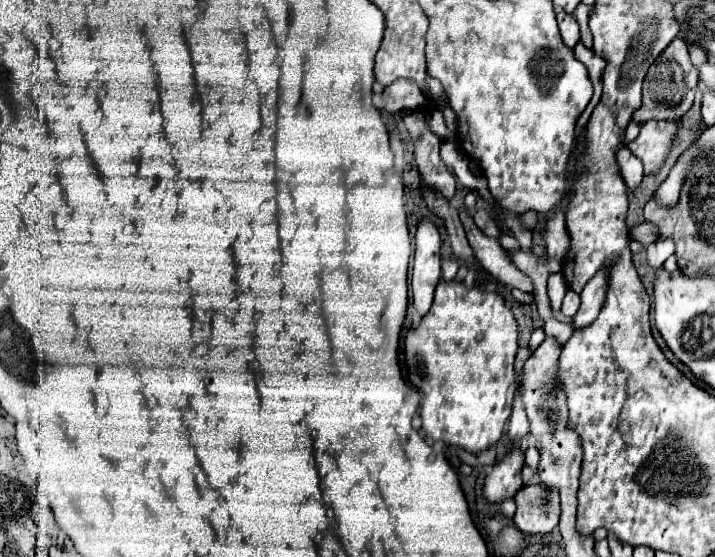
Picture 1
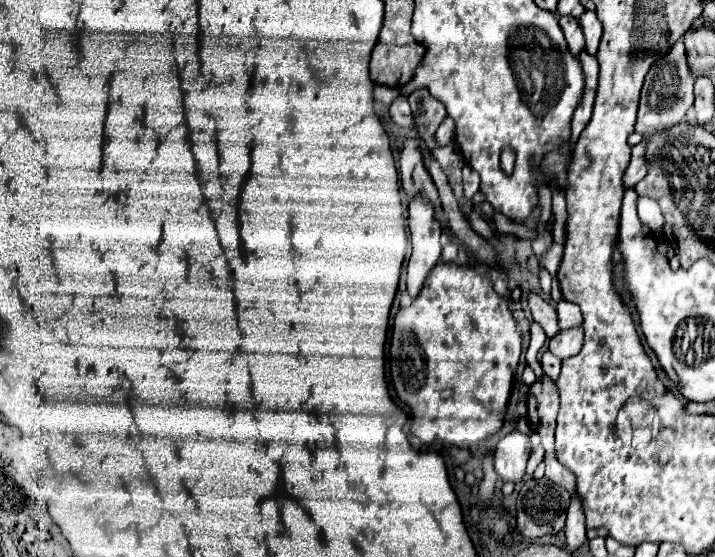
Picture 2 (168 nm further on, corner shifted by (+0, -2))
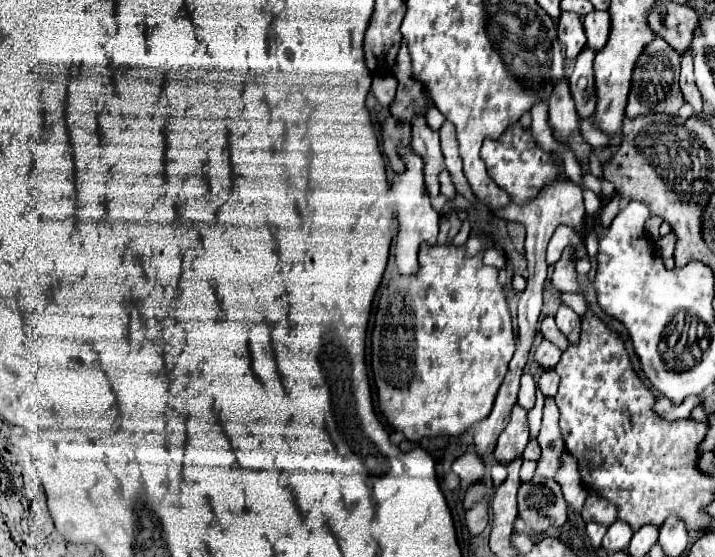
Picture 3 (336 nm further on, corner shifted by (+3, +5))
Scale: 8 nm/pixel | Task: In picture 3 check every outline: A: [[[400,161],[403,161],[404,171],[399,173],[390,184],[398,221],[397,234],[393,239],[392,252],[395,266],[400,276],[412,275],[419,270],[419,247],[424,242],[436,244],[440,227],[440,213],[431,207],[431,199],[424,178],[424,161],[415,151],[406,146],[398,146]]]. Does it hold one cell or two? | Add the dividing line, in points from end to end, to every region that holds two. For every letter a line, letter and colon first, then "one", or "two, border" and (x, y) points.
A: one

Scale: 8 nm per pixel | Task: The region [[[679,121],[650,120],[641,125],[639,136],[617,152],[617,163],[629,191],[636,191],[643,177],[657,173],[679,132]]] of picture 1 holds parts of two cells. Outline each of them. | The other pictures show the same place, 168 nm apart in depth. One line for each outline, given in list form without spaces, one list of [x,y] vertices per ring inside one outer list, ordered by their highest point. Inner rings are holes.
[[[650,120],[641,125],[639,136],[627,143],[628,150],[642,162],[644,175],[657,173],[664,165],[679,125],[679,121]]]
[[[625,147],[617,152],[617,163],[629,191],[636,191],[645,176],[642,162]]]

